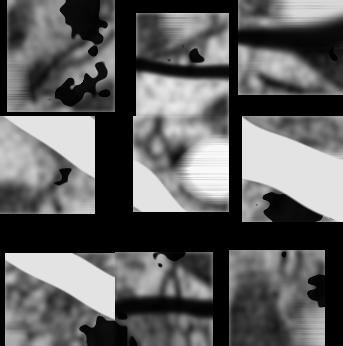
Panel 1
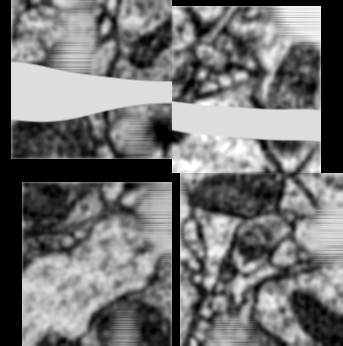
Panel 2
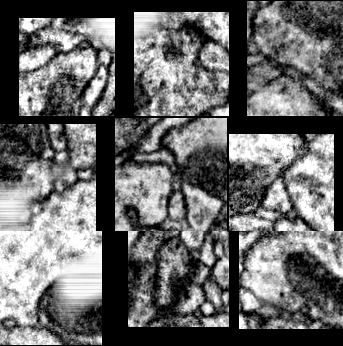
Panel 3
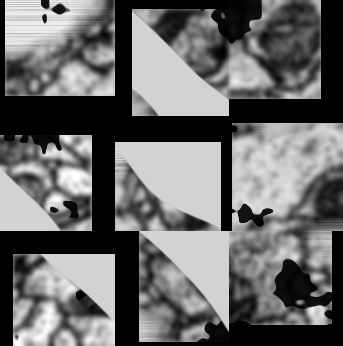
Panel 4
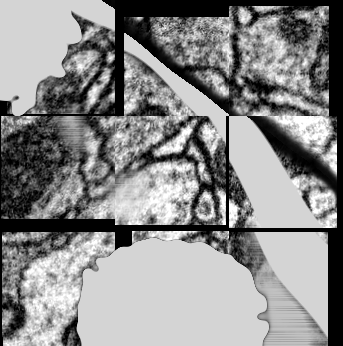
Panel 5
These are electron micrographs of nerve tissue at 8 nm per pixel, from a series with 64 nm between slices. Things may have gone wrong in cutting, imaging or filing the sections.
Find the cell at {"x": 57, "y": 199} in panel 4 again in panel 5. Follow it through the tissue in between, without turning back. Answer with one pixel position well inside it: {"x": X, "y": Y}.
{"x": 320, "y": 202}

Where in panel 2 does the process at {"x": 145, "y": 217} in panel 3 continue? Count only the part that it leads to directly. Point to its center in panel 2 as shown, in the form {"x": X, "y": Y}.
{"x": 61, "y": 292}

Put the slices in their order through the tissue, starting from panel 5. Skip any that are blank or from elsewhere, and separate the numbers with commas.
5, 3, 1, 2, 4

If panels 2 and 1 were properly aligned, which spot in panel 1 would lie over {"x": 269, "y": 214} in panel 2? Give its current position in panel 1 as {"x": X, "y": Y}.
{"x": 271, "y": 16}

